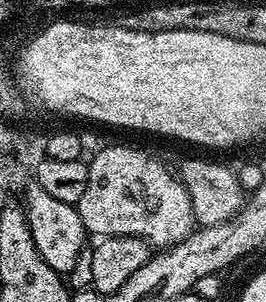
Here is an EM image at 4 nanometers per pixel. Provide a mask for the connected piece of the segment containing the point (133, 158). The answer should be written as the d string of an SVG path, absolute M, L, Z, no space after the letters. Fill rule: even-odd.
M104 146L88 162L90 180L86 180L86 192L75 208L85 231L100 238L143 238L152 248L167 248L188 237L194 229L192 201L183 182L175 173L168 171L164 162L159 162L144 150L132 146Z

